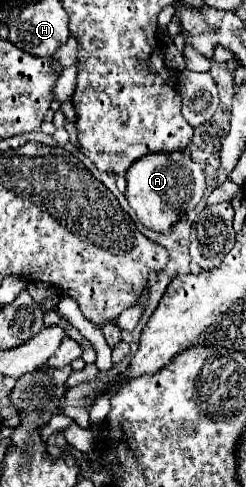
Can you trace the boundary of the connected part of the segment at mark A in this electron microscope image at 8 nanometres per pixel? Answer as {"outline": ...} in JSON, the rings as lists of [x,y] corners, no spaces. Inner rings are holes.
{"outline":[[[183,152],[143,156],[143,160],[137,160],[127,172],[127,200],[139,222],[155,232],[169,232],[187,210],[193,210],[201,202],[205,188],[201,166]]]}

